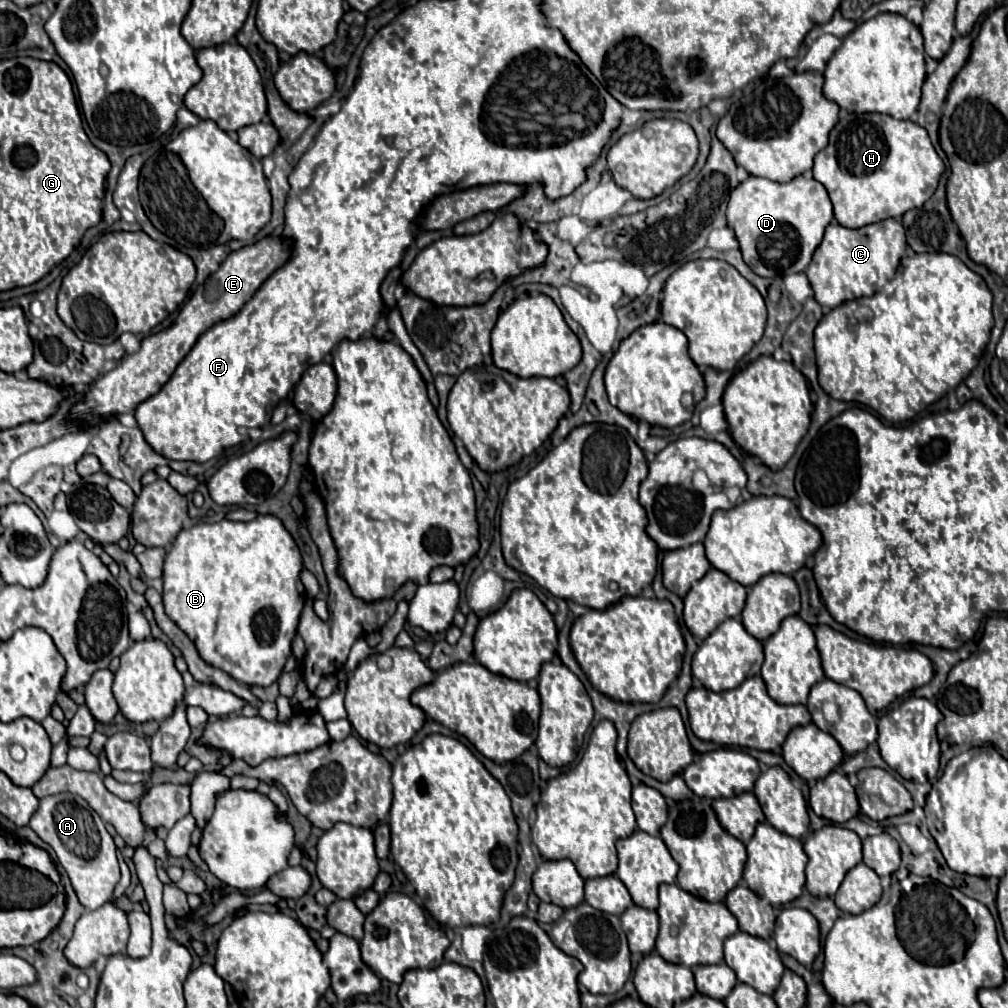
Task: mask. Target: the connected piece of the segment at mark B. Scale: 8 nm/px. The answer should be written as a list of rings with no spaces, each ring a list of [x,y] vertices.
[[[258,516],[252,522],[222,520],[216,524],[196,524],[180,530],[164,562],[162,602],[166,614],[196,644],[200,658],[230,674],[246,686],[270,686],[282,674],[292,654],[298,618],[304,606],[304,586],[300,582],[302,558],[290,532],[276,516]]]

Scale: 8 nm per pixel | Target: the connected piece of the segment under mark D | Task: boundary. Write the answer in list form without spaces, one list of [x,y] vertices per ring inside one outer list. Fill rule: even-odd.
[[[748,176],[732,194],[728,200],[726,208],[727,223],[730,228],[734,228],[736,238],[740,242],[740,250],[744,254],[744,262],[764,278],[774,278],[774,276],[786,276],[786,274],[796,274],[804,272],[806,266],[812,260],[812,254],[816,246],[820,244],[826,226],[832,222],[832,202],[826,194],[826,188],[816,182],[814,178],[808,176],[796,176],[794,180],[780,184],[768,178],[756,178]]]

